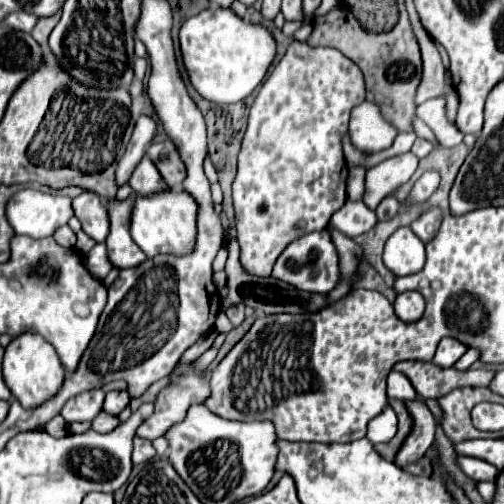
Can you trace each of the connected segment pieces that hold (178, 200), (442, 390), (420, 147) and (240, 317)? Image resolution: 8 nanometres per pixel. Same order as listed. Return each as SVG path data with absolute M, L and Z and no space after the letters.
M182 189L138 197L130 225L132 239L150 259L156 255L188 255L196 247L196 211L196 201Z
M400 361L392 369L404 373L422 399L428 397L440 399L450 391L454 391L456 387L466 387L466 385L486 387L494 377L494 371L486 371L486 369L458 371L454 367L444 369L426 361Z
M416 139L414 141L414 145L412 145L412 153L416 155L416 157L426 157L430 151L432 151L434 147L432 147L432 143L430 141L426 141L426 139Z
M239 303L234 305L225 311L226 316L231 320L234 326L239 326L245 318L245 305Z

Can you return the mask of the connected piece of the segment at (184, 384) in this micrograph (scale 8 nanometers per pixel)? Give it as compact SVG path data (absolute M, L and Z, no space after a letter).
M184 365L174 371L170 385L160 391L156 399L156 411L148 417L138 429L138 437L148 437L146 429L152 429L152 439L162 437L174 423L182 421L192 401L204 403L210 395L208 379L202 373L194 373L190 365Z

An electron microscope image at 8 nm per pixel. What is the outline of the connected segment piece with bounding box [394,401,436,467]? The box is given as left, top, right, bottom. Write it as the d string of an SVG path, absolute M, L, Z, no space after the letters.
M406 401L406 409L412 419L412 429L394 457L394 463L398 467L408 467L420 461L426 449L430 447L430 443L434 441L434 433L436 433L436 421L430 409L422 401Z

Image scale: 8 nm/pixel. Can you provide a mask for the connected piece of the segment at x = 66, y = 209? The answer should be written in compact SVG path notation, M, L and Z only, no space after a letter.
M24 189L10 199L6 215L16 235L30 235L40 239L66 225L74 211L70 197Z

